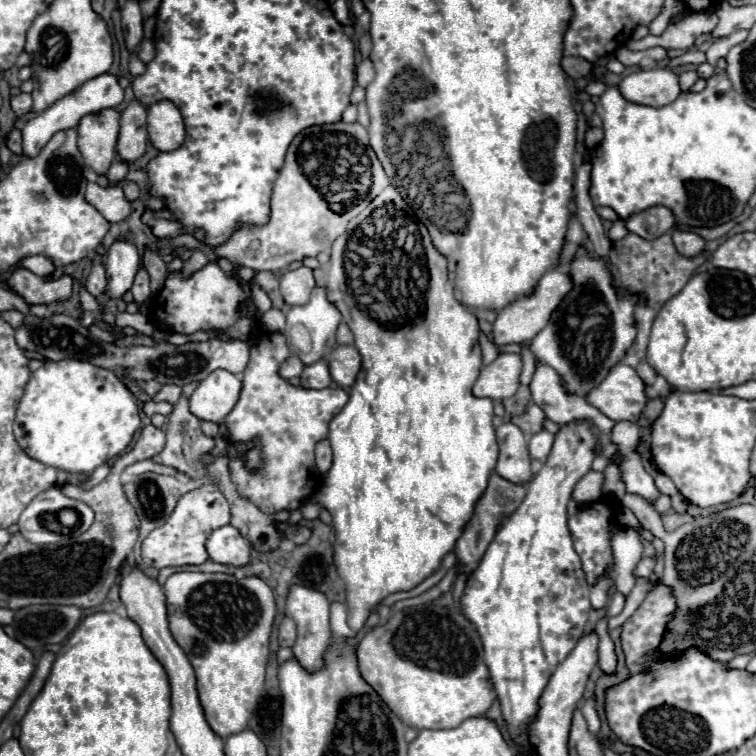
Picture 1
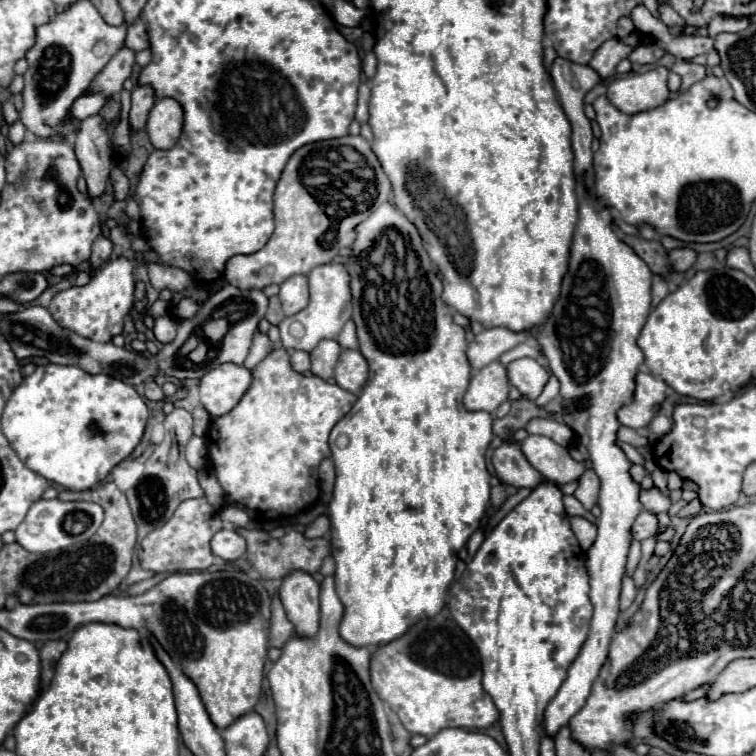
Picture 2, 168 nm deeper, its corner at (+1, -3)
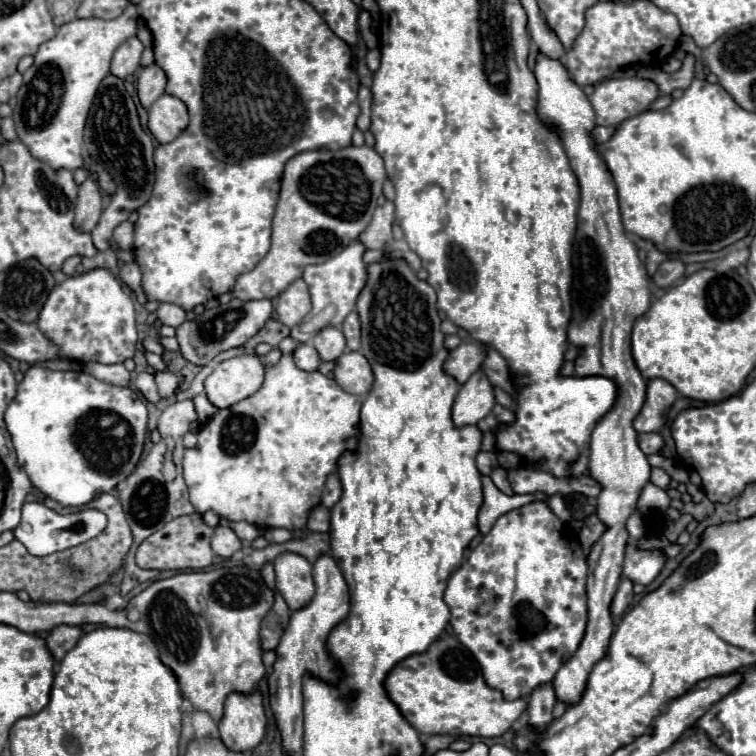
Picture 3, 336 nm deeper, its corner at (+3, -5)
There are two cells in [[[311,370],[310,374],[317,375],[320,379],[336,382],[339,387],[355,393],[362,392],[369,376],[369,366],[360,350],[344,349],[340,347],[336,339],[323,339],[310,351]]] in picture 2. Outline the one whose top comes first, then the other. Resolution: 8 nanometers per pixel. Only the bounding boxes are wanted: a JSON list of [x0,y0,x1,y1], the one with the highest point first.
[[310,339,344,381],[334,349,369,393]]

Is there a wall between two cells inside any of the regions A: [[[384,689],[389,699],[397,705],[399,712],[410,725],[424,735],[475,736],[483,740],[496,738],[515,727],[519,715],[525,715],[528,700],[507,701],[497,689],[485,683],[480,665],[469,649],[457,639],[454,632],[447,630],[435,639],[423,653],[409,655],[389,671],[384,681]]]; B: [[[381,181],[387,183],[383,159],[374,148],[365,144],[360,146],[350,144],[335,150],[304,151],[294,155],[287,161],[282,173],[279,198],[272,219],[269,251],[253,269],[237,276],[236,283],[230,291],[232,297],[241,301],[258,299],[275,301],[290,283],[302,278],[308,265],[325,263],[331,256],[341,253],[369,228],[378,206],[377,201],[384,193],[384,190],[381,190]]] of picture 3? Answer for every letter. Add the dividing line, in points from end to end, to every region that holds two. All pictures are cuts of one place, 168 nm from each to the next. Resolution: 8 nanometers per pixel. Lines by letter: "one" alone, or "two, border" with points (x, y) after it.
A: one
B: one

